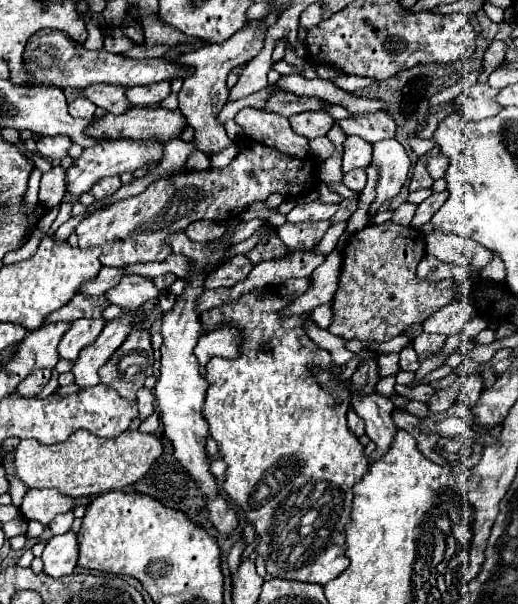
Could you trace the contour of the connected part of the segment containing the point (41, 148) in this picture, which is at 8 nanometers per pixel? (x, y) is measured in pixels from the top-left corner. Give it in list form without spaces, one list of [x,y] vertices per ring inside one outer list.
[[[42,137],[36,143],[38,153],[42,157],[48,157],[48,159],[64,159],[64,157],[68,157],[70,145],[72,145],[70,137]]]

